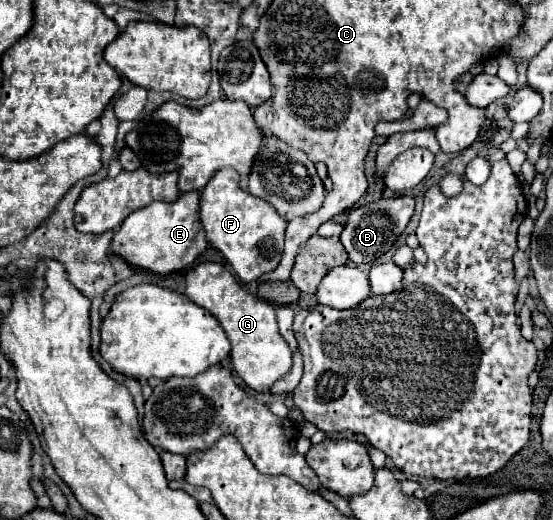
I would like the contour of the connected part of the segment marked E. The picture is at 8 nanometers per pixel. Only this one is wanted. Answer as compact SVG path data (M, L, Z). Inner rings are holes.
M181 192L175 202L153 202L127 216L111 246L125 262L157 274L185 270L207 248L205 228L199 220L199 192Z

